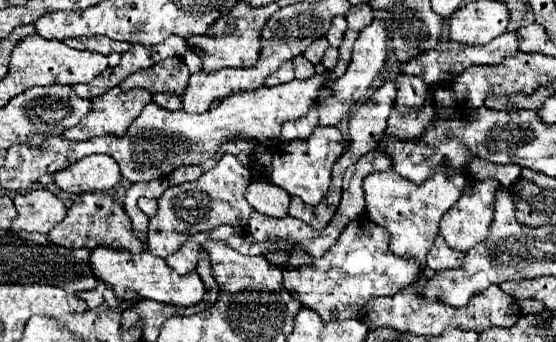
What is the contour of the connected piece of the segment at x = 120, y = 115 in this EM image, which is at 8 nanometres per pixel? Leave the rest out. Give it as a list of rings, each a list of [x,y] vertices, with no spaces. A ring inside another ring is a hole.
[[[112,87],[104,95],[92,99],[90,113],[76,127],[64,131],[64,137],[86,141],[96,135],[122,135],[150,101],[152,95],[142,89],[122,91],[120,87]]]

